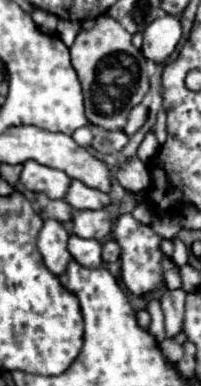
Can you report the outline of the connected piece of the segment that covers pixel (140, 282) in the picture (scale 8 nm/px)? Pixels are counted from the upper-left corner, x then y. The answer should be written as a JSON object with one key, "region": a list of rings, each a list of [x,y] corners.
{"region":[[[129,213],[121,215],[117,219],[113,234],[115,241],[122,248],[121,271],[123,271],[123,281],[129,287],[129,291],[135,295],[145,295],[145,293],[157,289],[163,283],[163,269],[161,269],[163,253],[159,249],[161,237],[153,231],[150,225],[137,223]]]}

